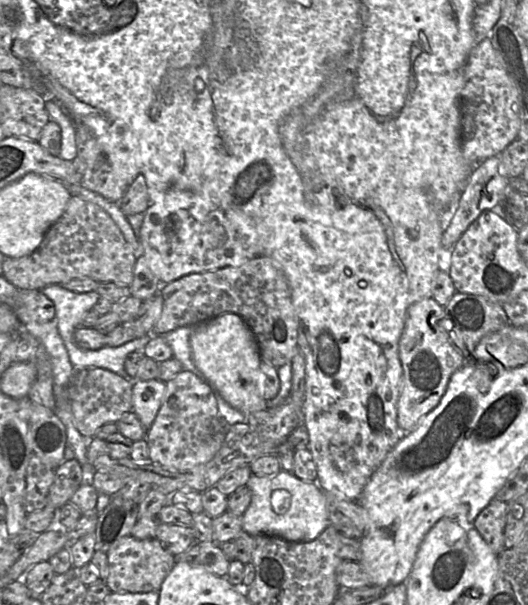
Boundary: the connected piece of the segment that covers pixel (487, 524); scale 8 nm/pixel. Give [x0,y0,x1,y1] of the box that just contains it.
[474,499,508,555]

